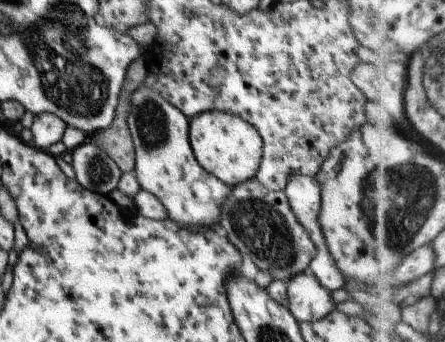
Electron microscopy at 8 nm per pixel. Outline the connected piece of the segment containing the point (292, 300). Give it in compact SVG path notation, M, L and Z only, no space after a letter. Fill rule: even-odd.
M301 273L289 279L286 285L288 308L299 323L319 320L336 308L332 292L328 291L315 275Z

